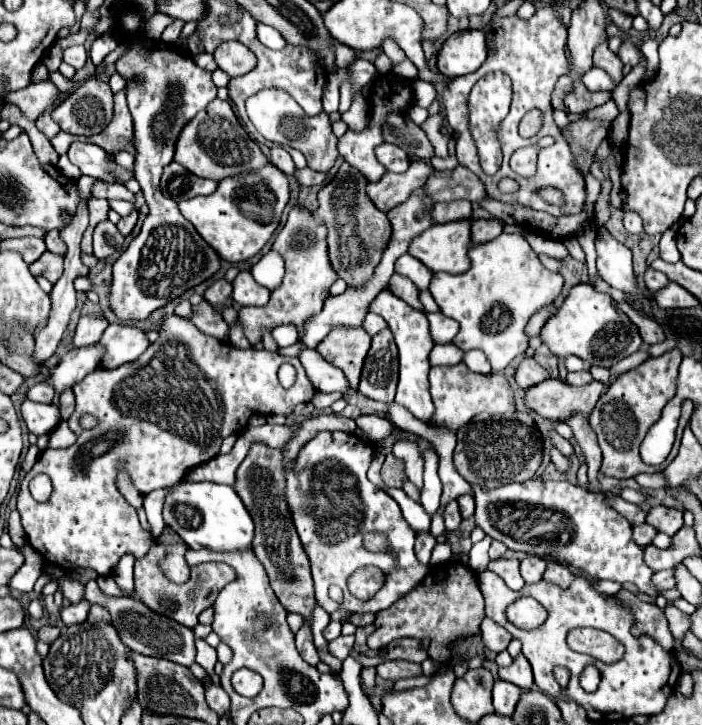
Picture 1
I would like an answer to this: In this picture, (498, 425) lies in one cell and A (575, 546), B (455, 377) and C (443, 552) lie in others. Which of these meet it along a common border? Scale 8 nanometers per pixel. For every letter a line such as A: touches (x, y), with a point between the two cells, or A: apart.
A: touches (503, 485)
B: touches (485, 415)
C: apart

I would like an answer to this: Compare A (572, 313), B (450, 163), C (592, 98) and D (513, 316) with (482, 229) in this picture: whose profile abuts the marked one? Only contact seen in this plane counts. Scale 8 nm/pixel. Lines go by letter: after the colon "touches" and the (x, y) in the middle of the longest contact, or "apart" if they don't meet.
A: apart
B: apart
C: apart
D: touches (491, 240)

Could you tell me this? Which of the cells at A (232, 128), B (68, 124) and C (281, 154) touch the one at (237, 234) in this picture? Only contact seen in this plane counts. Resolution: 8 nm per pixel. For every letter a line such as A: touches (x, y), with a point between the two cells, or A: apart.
A: touches (243, 172)
B: apart
C: touches (278, 168)

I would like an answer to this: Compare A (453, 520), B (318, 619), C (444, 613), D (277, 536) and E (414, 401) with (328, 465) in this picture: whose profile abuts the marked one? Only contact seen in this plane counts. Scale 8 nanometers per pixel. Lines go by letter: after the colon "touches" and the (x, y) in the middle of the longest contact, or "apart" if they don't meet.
A: apart
B: touches (322, 607)
C: touches (405, 594)
D: touches (297, 533)
E: apart

